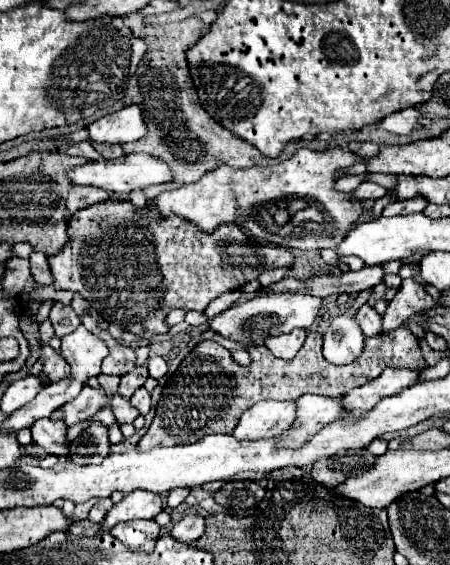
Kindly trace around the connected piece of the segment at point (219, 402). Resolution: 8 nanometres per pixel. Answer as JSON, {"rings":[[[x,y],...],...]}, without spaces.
{"rings":[[[403,326],[395,332],[367,338],[361,356],[347,366],[335,366],[323,358],[319,332],[311,332],[307,336],[303,348],[293,360],[281,360],[273,356],[263,344],[249,346],[247,352],[251,356],[251,366],[243,368],[233,362],[229,350],[225,350],[215,340],[199,342],[179,364],[175,374],[169,376],[169,384],[163,388],[161,400],[157,404],[157,416],[147,434],[141,438],[139,450],[191,444],[207,434],[231,434],[237,426],[239,416],[261,400],[297,400],[303,394],[339,398],[345,396],[351,388],[363,386],[369,380],[377,378],[387,366],[409,370],[427,368],[427,362],[423,360],[419,348],[419,340]]]}

